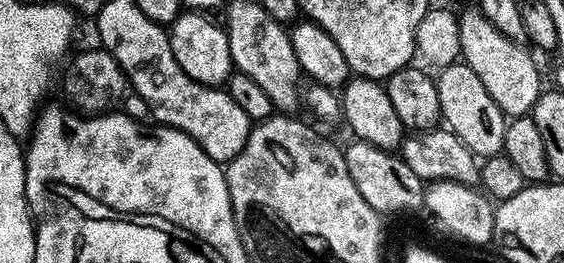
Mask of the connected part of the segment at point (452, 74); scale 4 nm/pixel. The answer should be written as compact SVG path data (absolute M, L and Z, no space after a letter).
M455 63L441 68L435 78L443 124L456 134L465 149L477 158L485 159L499 154L504 148L506 118L504 112L490 99L490 91L482 87L482 79L474 75L469 65Z

